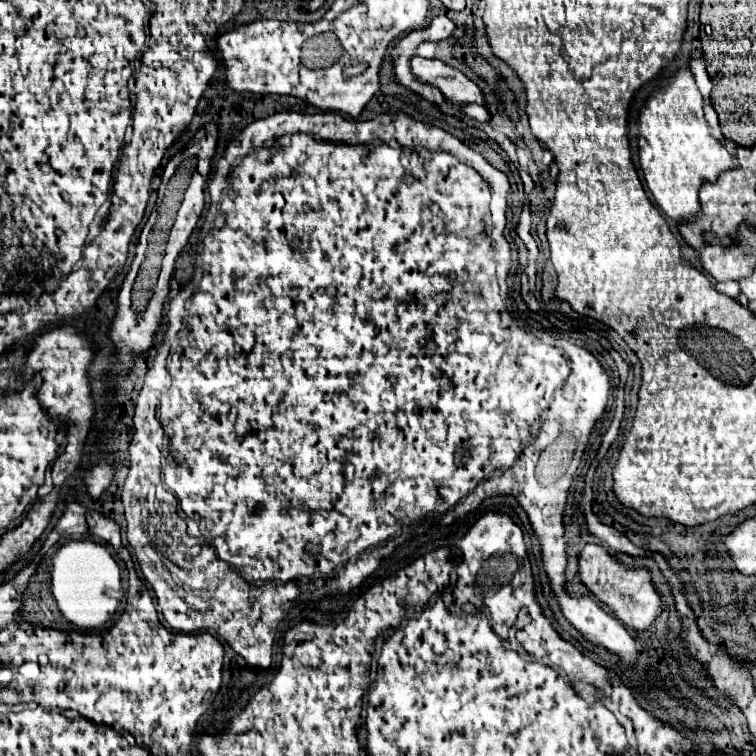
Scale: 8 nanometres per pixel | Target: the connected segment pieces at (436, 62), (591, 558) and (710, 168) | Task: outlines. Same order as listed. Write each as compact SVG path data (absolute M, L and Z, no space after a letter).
M414 55L412 73L420 81L436 85L444 93L444 97L448 97L450 101L454 101L460 107L472 105L472 103L478 103L484 107L488 105L482 89L470 77L466 77L462 71L454 69L452 65L448 65L440 59L424 59L424 57Z
M588 543L580 549L580 581L612 611L616 617L632 627L632 629L648 629L654 625L656 617L662 613L662 595L652 585L652 577L648 569L628 569L624 563L620 563L616 557L608 555L602 545Z
M682 67L666 87L652 93L646 107L640 111L638 147L640 167L648 189L658 207L674 223L686 223L692 215L698 215L700 187L706 181L716 181L720 173L736 167L736 155L710 135L710 127L704 117L704 101L688 67Z

